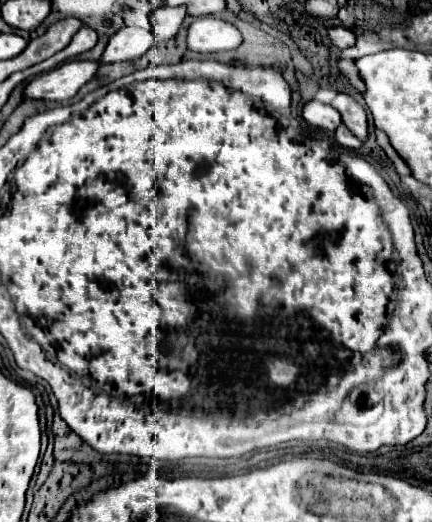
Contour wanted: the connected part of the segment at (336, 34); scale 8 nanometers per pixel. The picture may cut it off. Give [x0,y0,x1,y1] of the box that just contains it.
[329,25,355,49]

